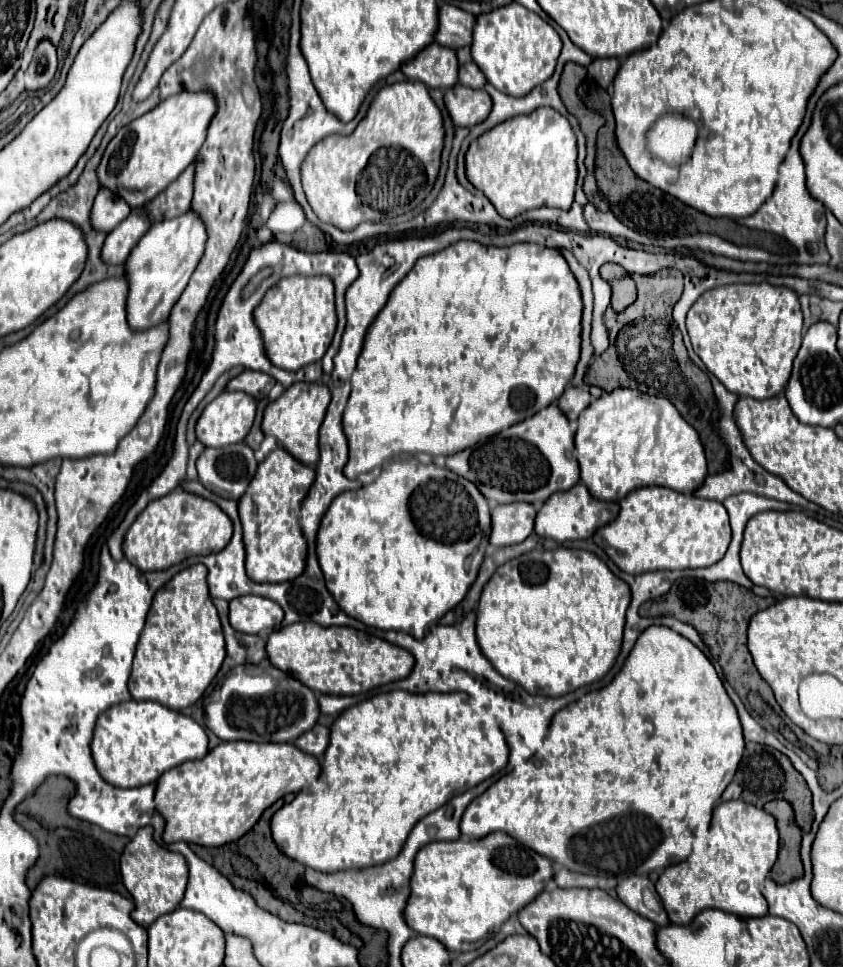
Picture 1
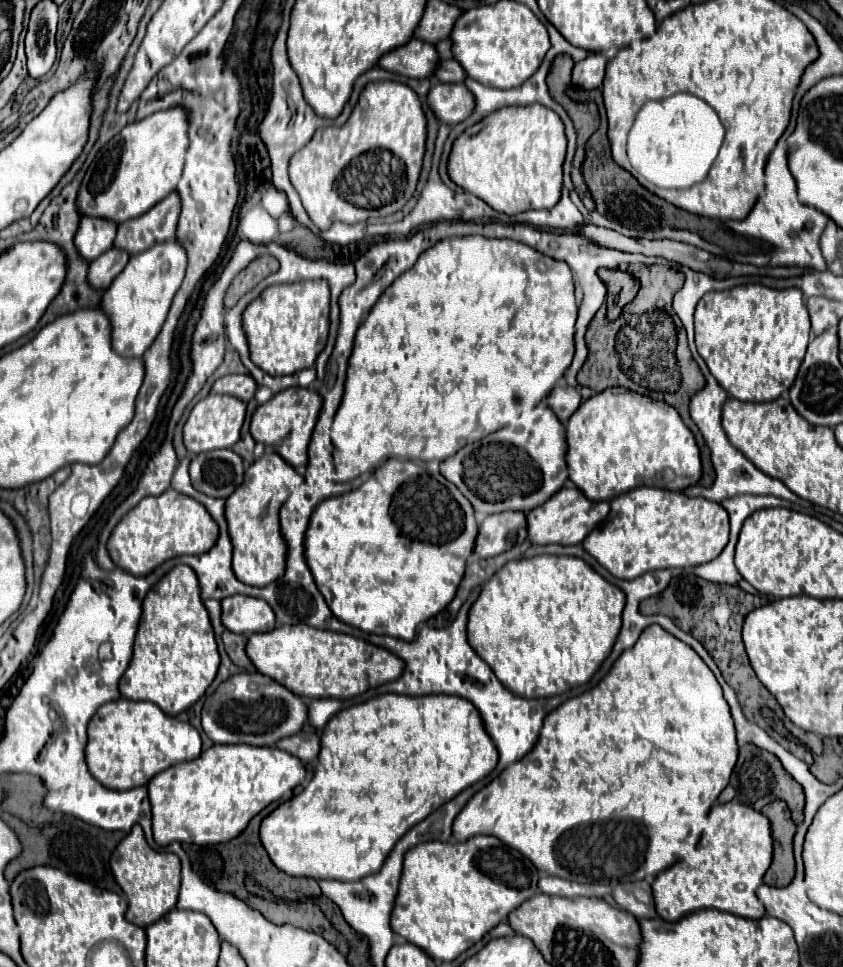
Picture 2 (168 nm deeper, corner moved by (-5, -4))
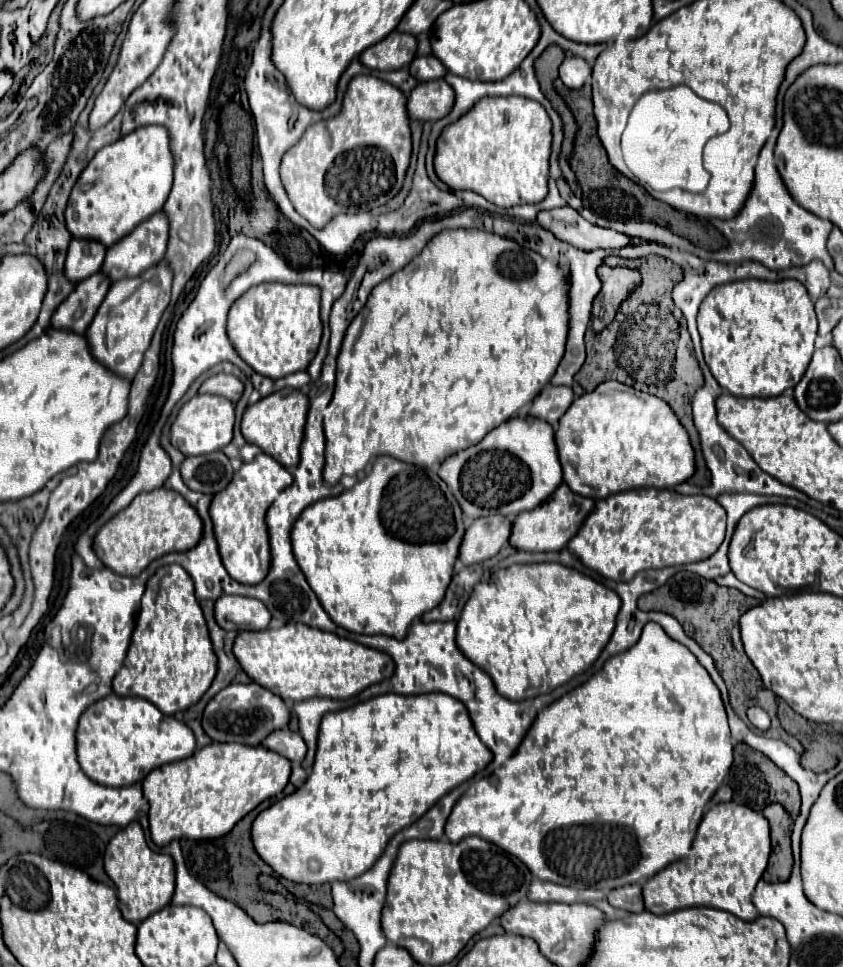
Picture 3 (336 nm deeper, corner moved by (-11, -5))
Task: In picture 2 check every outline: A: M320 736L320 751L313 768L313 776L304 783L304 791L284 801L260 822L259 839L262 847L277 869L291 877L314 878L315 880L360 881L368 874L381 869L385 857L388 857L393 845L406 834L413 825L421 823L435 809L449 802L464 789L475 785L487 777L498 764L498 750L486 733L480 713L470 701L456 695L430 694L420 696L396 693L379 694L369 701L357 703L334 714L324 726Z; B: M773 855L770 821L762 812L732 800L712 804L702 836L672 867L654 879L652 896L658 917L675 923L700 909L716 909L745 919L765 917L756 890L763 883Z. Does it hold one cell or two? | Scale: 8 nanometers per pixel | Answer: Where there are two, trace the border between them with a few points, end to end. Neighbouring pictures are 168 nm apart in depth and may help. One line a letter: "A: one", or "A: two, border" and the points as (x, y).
A: one
B: one

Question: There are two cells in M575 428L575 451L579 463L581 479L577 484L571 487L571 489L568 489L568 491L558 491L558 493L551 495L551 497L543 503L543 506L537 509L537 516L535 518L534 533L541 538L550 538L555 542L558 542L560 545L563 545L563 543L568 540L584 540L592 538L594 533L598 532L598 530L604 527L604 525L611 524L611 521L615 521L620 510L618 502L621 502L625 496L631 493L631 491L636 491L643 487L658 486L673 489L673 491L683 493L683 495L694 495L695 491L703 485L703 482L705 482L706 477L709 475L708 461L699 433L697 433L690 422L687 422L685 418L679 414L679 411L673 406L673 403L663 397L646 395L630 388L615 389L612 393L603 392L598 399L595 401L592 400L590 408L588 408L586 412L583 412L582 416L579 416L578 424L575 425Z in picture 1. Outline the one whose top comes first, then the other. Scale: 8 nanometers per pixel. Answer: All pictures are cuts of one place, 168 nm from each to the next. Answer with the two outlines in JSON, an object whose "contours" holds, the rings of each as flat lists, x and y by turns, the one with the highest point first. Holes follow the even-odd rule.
{"contours":[[[630,388,615,389,612,393,603,392,579,416,575,428,580,481,599,501,621,502,631,491,651,486,667,487,683,495,694,495,709,475,708,461,699,433,679,414,673,403,663,397,646,395]],[[578,481,568,491,558,491,537,509,534,533,541,538,550,538,560,545,568,540,584,540,592,538,595,532,619,515,620,505,618,502,599,501,587,490,583,482]]]}

